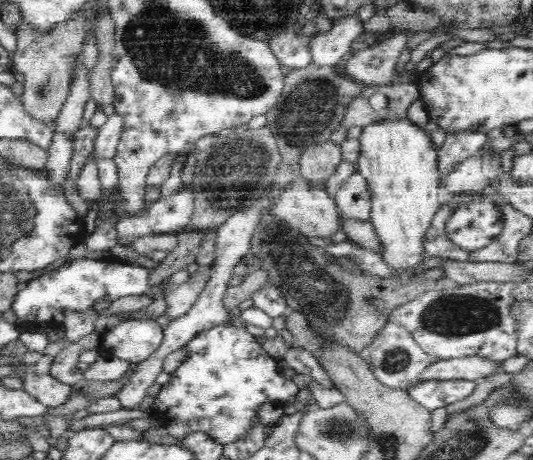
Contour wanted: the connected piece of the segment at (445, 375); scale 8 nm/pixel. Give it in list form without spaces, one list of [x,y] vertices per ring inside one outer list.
[[[474,357],[472,359],[453,359],[432,363],[424,372],[420,372],[410,384],[406,384],[406,388],[403,388],[403,390],[409,394],[413,389],[428,382],[476,381],[488,376],[496,368],[500,368],[500,365],[482,363]]]

